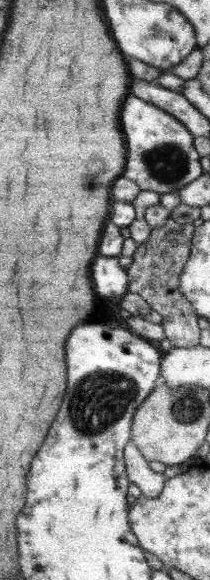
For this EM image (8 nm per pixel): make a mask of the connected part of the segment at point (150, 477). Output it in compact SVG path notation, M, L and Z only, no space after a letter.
M131 440L124 445L123 462L129 484L137 486L142 496L154 498L162 492L165 486L162 472L154 472L148 468L148 462Z

